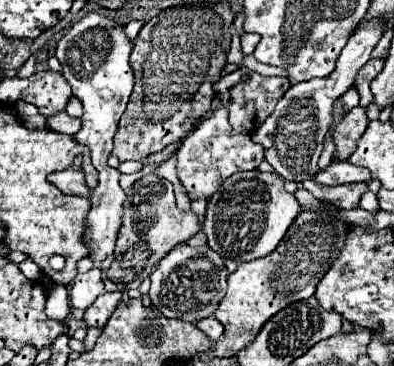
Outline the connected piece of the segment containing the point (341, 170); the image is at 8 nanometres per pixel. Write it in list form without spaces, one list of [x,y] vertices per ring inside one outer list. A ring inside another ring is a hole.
[[[348,160],[332,162],[324,172],[314,178],[318,184],[338,186],[338,184],[354,184],[354,182],[370,182],[370,172],[366,168],[354,166]]]

